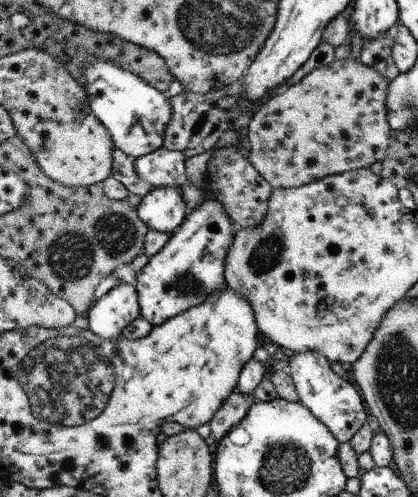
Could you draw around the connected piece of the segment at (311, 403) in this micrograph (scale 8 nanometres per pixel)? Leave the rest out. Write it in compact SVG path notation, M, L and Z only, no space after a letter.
M317 351L295 353L288 365L288 375L293 377L299 402L325 425L337 442L350 443L353 435L367 423L364 400L353 383L341 379L331 367L331 363Z

